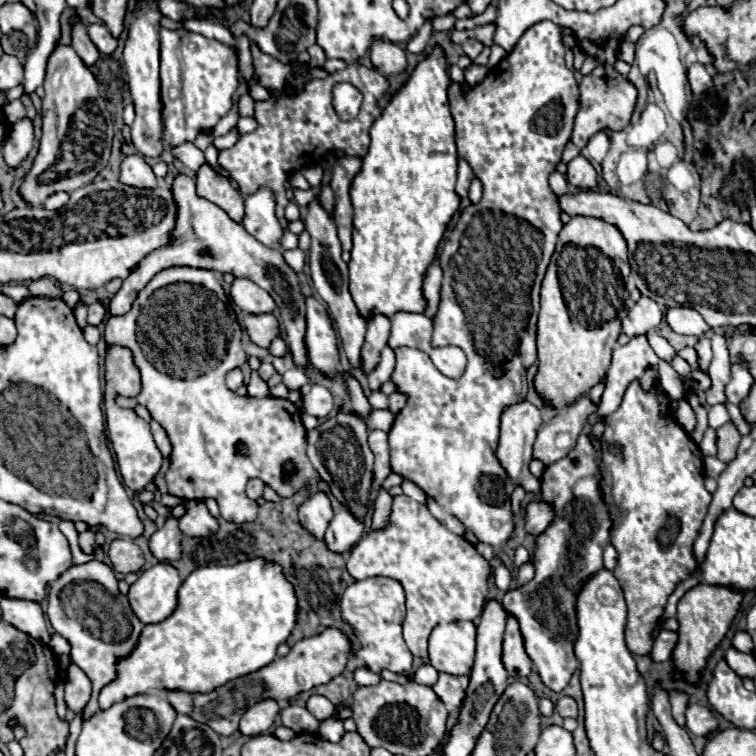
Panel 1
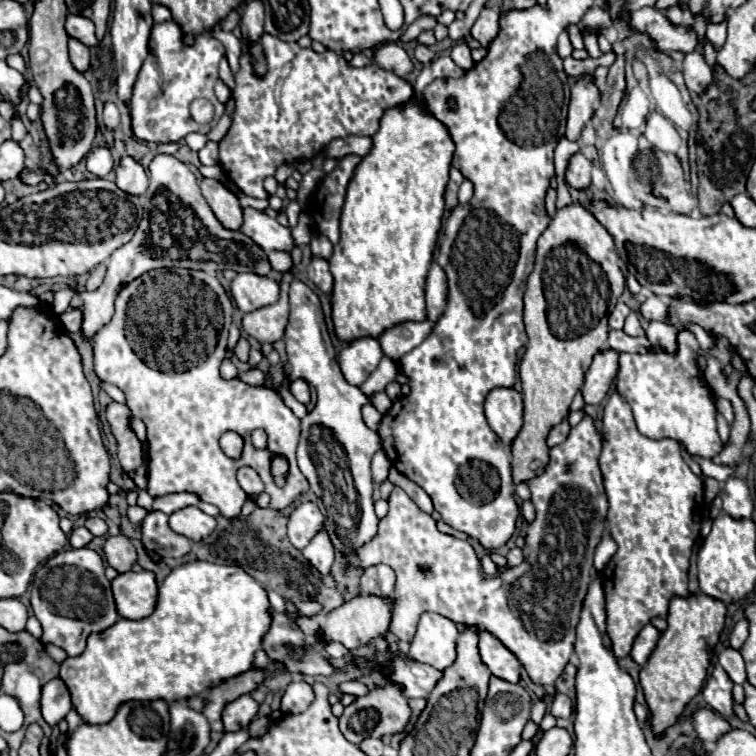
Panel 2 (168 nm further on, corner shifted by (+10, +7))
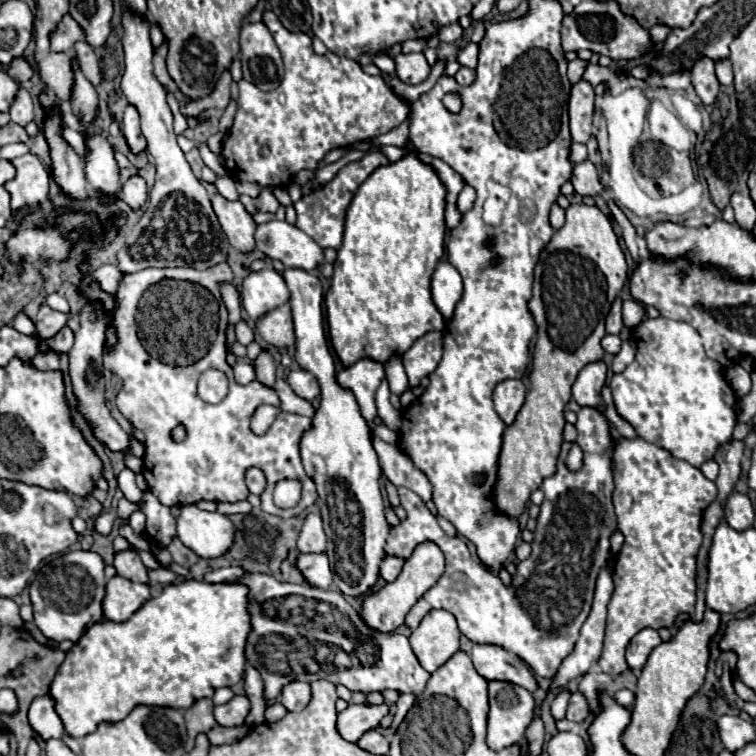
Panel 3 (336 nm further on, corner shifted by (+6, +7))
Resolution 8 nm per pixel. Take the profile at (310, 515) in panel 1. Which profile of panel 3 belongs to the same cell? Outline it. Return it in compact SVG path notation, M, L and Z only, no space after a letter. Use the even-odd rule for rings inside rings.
M308 514L298 536L298 550L304 554L326 552L326 534L322 530L320 514Z

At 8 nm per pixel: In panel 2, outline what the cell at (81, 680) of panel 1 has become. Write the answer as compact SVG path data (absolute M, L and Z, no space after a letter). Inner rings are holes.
M54 678L42 688L42 716L50 726L58 724L72 710L72 706L70 690L62 678Z

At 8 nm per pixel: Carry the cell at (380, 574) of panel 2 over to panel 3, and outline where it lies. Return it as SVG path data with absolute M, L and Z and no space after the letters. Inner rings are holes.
M386 556L384 562L382 562L382 566L380 566L380 576L386 582L394 582L398 578L402 566L404 566L404 560L402 558L398 558L398 556Z

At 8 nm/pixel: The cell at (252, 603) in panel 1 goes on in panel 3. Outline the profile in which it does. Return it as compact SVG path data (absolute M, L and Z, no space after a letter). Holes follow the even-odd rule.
M186 580L182 584L170 584L162 590L162 594L158 598L150 598L130 620L116 624L116 622L96 622L92 624L82 638L78 640L78 644L74 644L68 652L64 662L60 664L52 684L50 684L50 696L54 700L54 708L64 724L64 732L70 734L72 738L80 738L86 736L90 732L96 730L96 726L100 722L120 722L124 720L134 706L144 704L144 706L162 706L162 708L190 708L192 702L200 700L200 698L212 698L214 690L220 686L232 686L236 682L242 680L244 674L244 666L246 666L246 658L244 658L244 644L246 644L246 634L250 632L250 616L246 614L246 602L248 602L248 590L242 584L208 584L208 582L200 582L200 580Z

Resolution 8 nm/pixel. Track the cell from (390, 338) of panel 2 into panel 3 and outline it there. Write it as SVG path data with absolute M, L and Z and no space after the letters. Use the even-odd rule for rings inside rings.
M392 356L384 364L384 370L386 370L386 380L390 384L390 392L400 396L402 390L406 390L406 386L408 386L408 378L406 378L406 372L404 372L400 356Z

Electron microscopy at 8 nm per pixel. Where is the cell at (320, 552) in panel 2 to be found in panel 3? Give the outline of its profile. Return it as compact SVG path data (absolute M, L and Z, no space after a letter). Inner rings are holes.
M300 554L296 558L296 568L304 576L304 582L316 588L330 588L332 574L326 554Z

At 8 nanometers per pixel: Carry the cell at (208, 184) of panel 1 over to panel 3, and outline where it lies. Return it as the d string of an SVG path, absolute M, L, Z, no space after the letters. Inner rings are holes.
M220 194L212 196L212 208L220 220L220 226L228 238L228 242L240 252L254 250L254 230L256 222L246 212L242 202L230 202Z

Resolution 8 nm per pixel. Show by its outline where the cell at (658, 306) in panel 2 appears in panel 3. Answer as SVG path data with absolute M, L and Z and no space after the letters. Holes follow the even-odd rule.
M624 300L622 304L622 320L626 328L638 326L638 322L644 320L644 308L636 300Z

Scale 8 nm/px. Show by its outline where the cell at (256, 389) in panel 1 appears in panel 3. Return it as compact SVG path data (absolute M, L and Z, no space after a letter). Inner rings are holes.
M240 320L240 322L236 324L236 336L238 336L238 342L240 342L240 344L244 344L244 346L248 346L248 344L254 340L252 328L250 328L244 320Z

